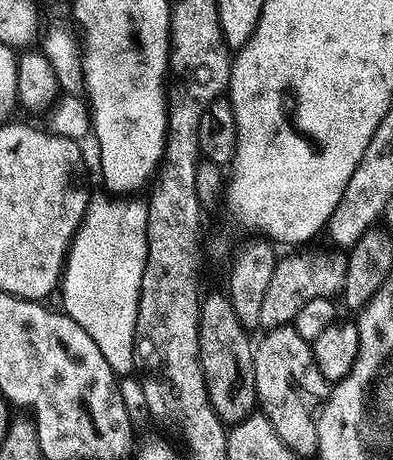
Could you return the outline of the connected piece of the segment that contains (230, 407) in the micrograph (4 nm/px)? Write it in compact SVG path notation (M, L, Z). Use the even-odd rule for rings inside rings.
M205 294L200 301L200 328L198 329L198 345L200 346L200 364L204 380L208 386L210 405L214 413L218 413L225 425L240 423L247 415L257 410L256 398L256 370L254 369L253 340L248 340L249 332L238 321L238 313L234 313L234 305L230 305L227 294Z

